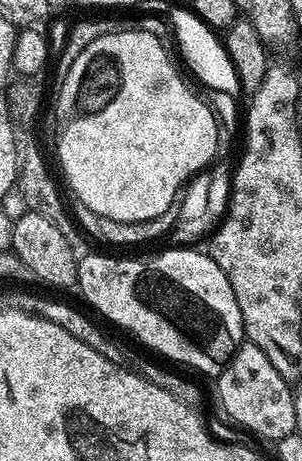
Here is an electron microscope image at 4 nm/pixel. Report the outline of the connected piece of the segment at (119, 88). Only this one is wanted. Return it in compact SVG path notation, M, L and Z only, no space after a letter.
M115 28L109 33L102 33L92 43L76 55L72 67L64 70L66 78L62 81L62 90L58 93L58 102L54 105L54 117L58 120L58 161L62 164L62 173L66 176L66 181L70 184L70 189L75 193L77 204L88 207L91 211L96 211L96 215L104 215L108 219L117 221L147 221L156 219L156 215L164 215L168 207L172 207L179 200L184 186L194 177L201 173L218 157L217 153L217 131L218 120L214 117L213 111L207 102L197 97L190 90L190 85L178 74L178 69L174 66L174 61L170 58L167 46L156 35L148 31Z

